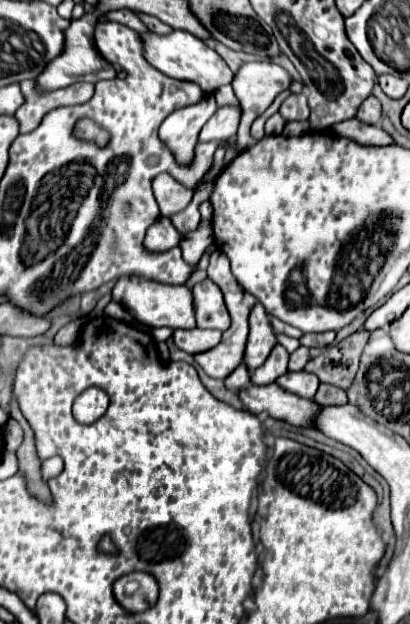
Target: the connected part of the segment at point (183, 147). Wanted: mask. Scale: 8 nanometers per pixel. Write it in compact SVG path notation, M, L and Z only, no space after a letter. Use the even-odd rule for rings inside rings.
M206 95L200 103L174 111L160 125L160 139L174 151L176 159L182 165L188 165L192 161L194 147L198 143L198 133L214 111L214 95Z

